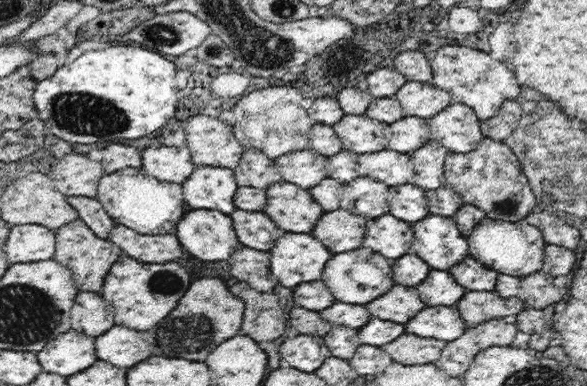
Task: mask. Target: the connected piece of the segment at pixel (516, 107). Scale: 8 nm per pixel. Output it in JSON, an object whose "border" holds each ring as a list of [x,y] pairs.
{"border":[[[517,99],[505,101],[501,104],[500,112],[495,117],[485,121],[480,120],[481,132],[485,138],[503,142],[515,131],[523,114],[521,103]]]}

